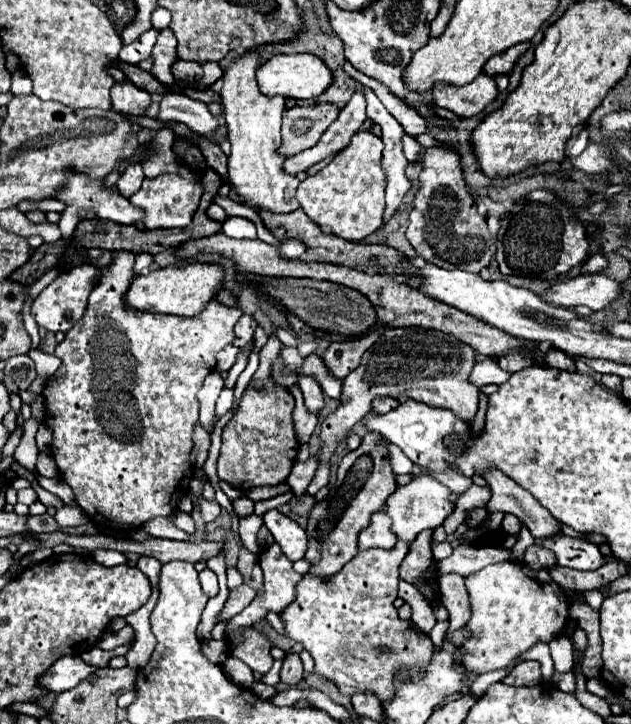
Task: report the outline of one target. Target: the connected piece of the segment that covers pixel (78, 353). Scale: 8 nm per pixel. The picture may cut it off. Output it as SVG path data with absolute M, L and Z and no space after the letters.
M118 251L114 255L112 265L106 267L102 283L90 293L88 297L88 307L84 317L66 333L64 341L58 343L54 355L62 361L58 371L46 381L46 387L42 391L44 403L46 403L46 415L44 415L44 425L52 429L52 443L50 451L56 459L58 471L62 479L72 487L74 497L82 511L100 527L104 529L116 529L116 531L134 531L142 527L146 521L160 517L160 515L170 515L176 511L176 501L186 493L186 481L190 483L190 477L194 473L194 467L190 463L190 451L192 451L192 429L194 423L198 421L198 399L196 393L202 387L204 377L214 371L216 367L216 353L230 345L234 341L234 325L238 323L242 311L238 307L226 307L220 305L218 301L210 301L198 315L194 317L180 317L180 315L158 315L158 313L146 313L146 311L134 311L126 309L122 303L122 295L130 287L130 281L134 279L132 273L134 267L134 253L130 251Z

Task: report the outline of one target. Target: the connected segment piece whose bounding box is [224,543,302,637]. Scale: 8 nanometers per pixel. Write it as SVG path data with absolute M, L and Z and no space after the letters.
M274 543L272 547L262 549L262 553L260 553L260 565L262 565L262 571L264 571L264 589L262 589L260 595L254 597L254 601L250 603L250 607L246 607L242 613L234 615L234 617L228 621L228 627L226 627L224 637L228 637L228 633L232 633L232 631L258 625L260 621L264 621L264 617L266 617L268 611L280 613L280 611L282 611L286 605L290 605L290 601L294 599L294 587L296 587L296 583L302 579L302 575L292 569L292 561L286 559L286 555L280 551L280 547L278 547L276 543Z

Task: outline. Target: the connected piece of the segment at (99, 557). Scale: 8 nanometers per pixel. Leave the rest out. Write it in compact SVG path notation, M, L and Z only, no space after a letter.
M98 549L92 553L94 561L100 563L100 565L106 565L106 567L114 567L114 565L122 565L126 563L128 559L124 557L124 553L120 551L114 551L114 549Z

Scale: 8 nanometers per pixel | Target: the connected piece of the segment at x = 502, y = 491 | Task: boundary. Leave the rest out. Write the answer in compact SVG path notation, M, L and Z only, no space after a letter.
M488 467L482 477L492 489L492 499L488 503L490 513L502 511L516 515L522 523L526 523L536 539L550 537L560 531L560 525L550 515L550 511L544 509L528 491L518 487L518 483L514 483L508 475L502 475L502 471Z

